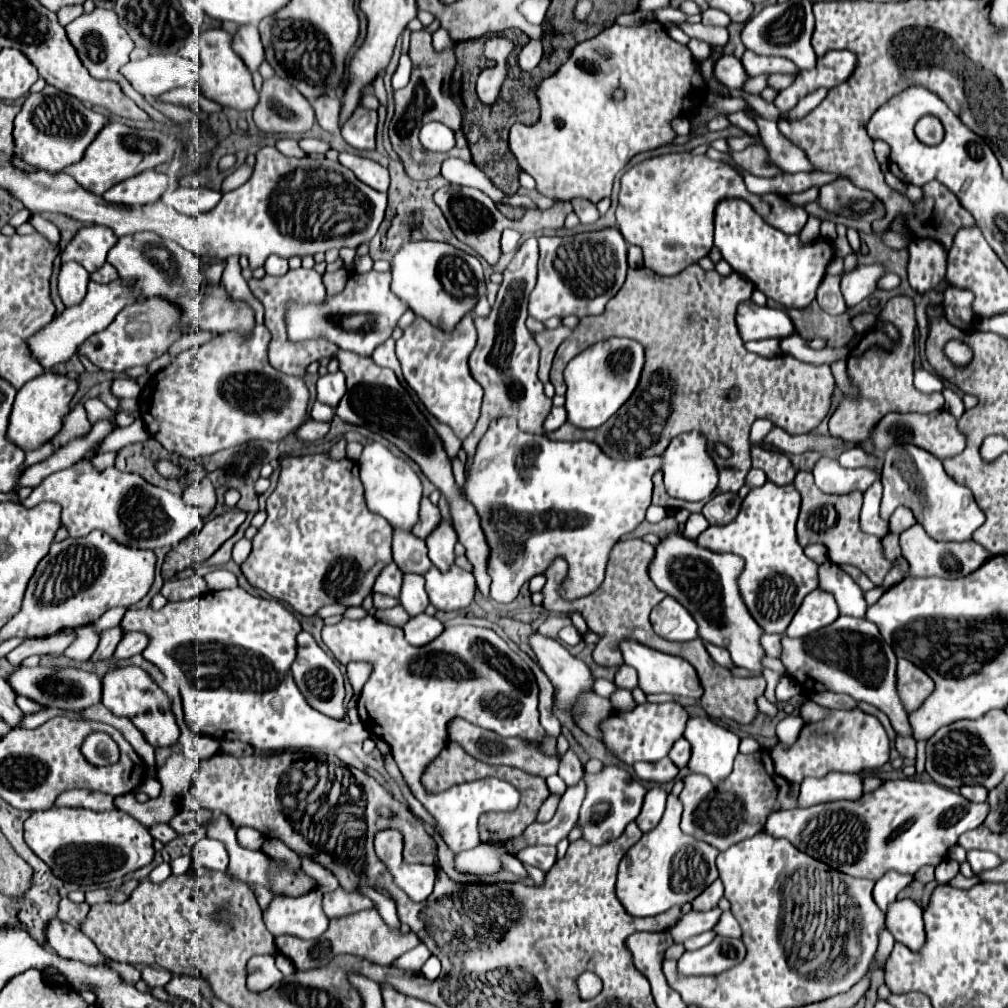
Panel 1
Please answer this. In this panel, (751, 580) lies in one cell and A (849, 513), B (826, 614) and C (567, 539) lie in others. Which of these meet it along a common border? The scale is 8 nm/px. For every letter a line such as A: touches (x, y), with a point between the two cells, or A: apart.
A: touches (796, 522)
B: touches (798, 609)
C: apart

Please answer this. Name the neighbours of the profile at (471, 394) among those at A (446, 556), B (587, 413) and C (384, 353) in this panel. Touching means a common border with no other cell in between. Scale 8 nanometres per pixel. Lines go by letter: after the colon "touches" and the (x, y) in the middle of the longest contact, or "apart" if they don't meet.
A: apart
B: apart
C: touches (397, 356)

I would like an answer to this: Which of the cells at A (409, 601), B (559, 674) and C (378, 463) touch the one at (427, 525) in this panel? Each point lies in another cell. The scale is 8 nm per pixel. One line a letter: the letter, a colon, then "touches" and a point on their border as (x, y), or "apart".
A: apart
B: apart
C: touches (417, 516)

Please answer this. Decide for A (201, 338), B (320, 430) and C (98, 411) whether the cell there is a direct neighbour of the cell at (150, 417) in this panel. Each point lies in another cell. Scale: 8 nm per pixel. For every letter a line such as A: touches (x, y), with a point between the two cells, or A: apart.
A: touches (193, 346)
B: touches (303, 424)
C: apart

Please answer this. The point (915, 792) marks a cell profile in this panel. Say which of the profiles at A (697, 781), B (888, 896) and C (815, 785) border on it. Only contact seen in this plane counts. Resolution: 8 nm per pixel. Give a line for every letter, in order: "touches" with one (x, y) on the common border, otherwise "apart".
A: touches (776, 811)
B: touches (894, 871)
C: touches (832, 800)

